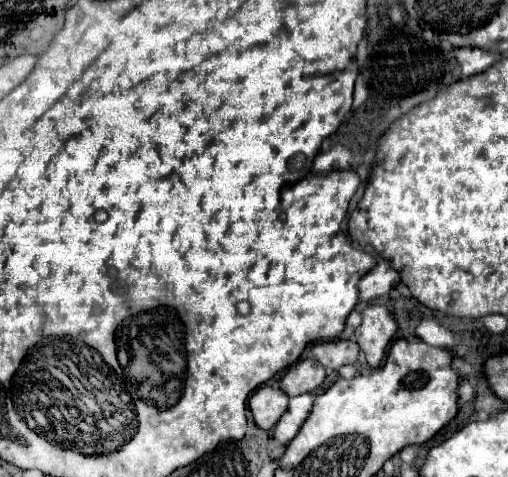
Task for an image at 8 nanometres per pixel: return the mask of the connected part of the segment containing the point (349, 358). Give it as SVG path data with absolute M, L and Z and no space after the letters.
M328 340L312 346L312 356L324 366L338 370L340 366L354 364L358 360L358 344L354 340Z

